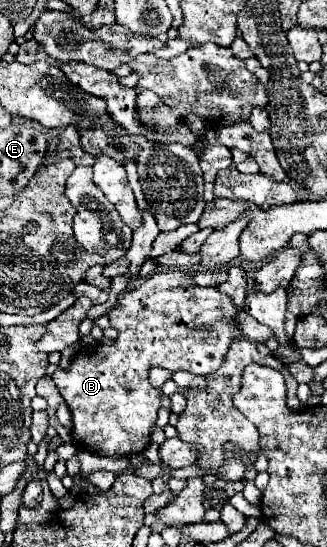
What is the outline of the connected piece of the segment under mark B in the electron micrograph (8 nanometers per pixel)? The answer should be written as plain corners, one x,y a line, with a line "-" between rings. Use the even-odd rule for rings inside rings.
182,271
154,273
142,279
140,287
126,291
116,307
108,313
110,325
118,331
114,345
86,345
80,349
76,359
70,363
68,371
60,367
52,375
64,401
72,411
72,435
74,443
82,451
98,455
134,455
142,453
150,443
152,427
156,425
156,411
160,405
160,389
154,389
148,381
148,371
152,367
164,367
170,371
188,371
194,375
210,375
222,363
236,337
242,329
234,321
236,305
216,287
198,287
192,275

